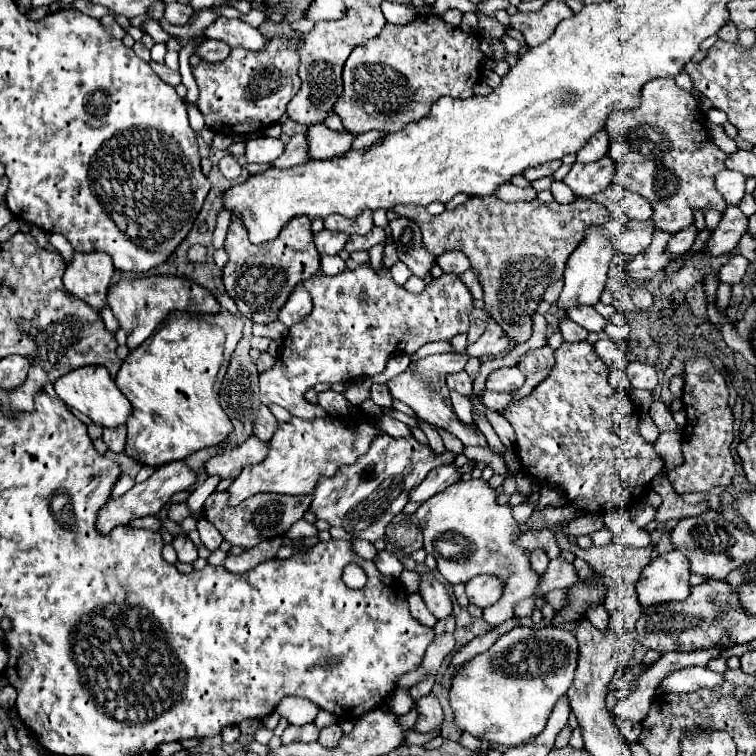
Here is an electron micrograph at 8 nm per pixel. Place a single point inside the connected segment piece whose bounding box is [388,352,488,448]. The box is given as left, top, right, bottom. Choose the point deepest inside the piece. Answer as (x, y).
(423, 387)

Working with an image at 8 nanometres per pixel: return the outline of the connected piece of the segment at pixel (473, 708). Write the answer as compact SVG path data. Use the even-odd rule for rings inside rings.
M520 628L500 636L496 644L474 656L454 678L450 688L450 704L456 714L456 726L476 738L504 746L520 746L536 738L552 714L556 702L568 692L574 682L578 662L578 640L562 628ZM540 642L562 642L568 648L566 666L554 668L548 674L540 672Z

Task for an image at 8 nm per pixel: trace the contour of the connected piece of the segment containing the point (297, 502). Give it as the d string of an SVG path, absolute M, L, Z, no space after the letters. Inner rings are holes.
M214 492L204 504L204 516L212 522L224 540L244 548L252 548L262 540L270 540L288 532L288 528L302 518L312 502L312 494L306 496L284 496L284 494L254 494L252 498L240 502L238 506L228 506L226 492Z

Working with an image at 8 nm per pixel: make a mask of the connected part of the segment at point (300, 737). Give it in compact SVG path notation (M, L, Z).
M306 724L306 726L288 726L282 734L282 744L290 742L316 742L318 740L318 726Z

